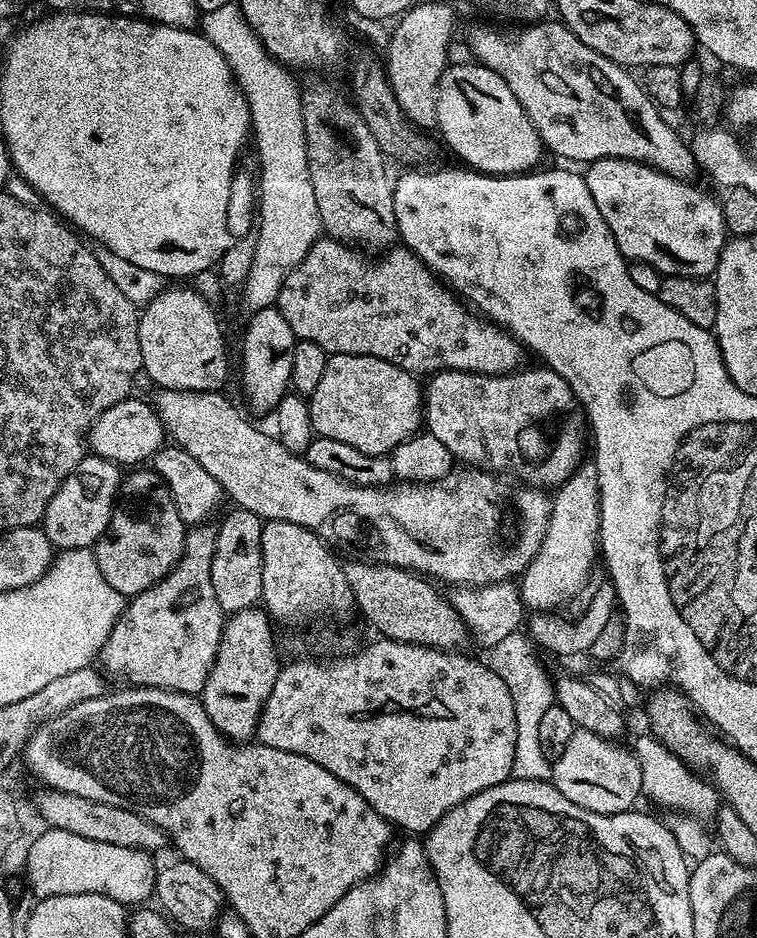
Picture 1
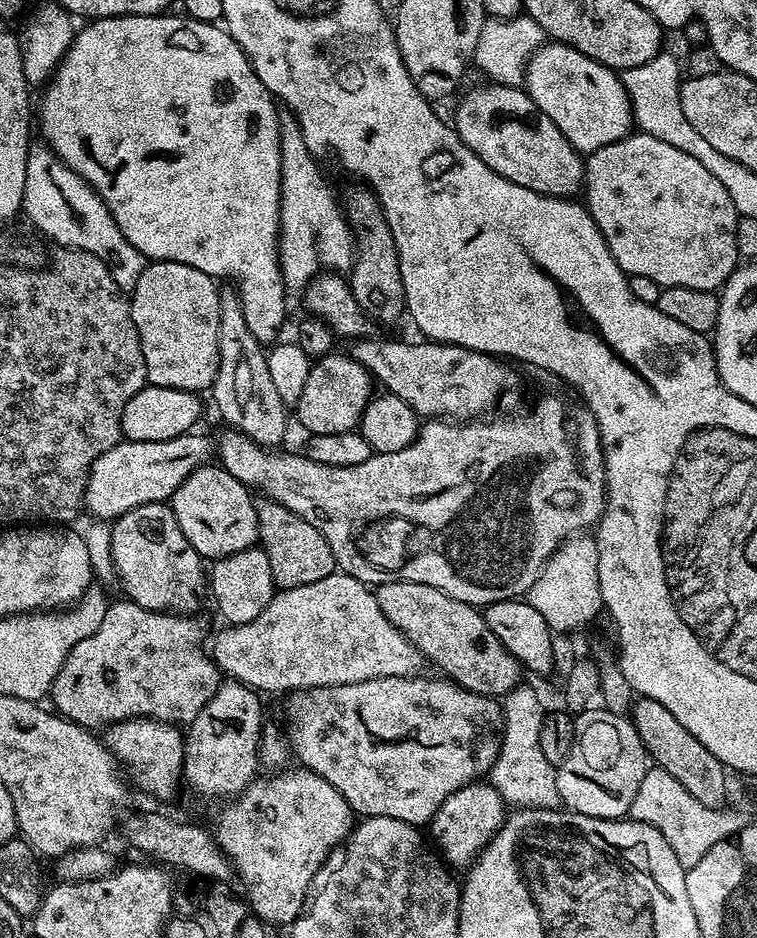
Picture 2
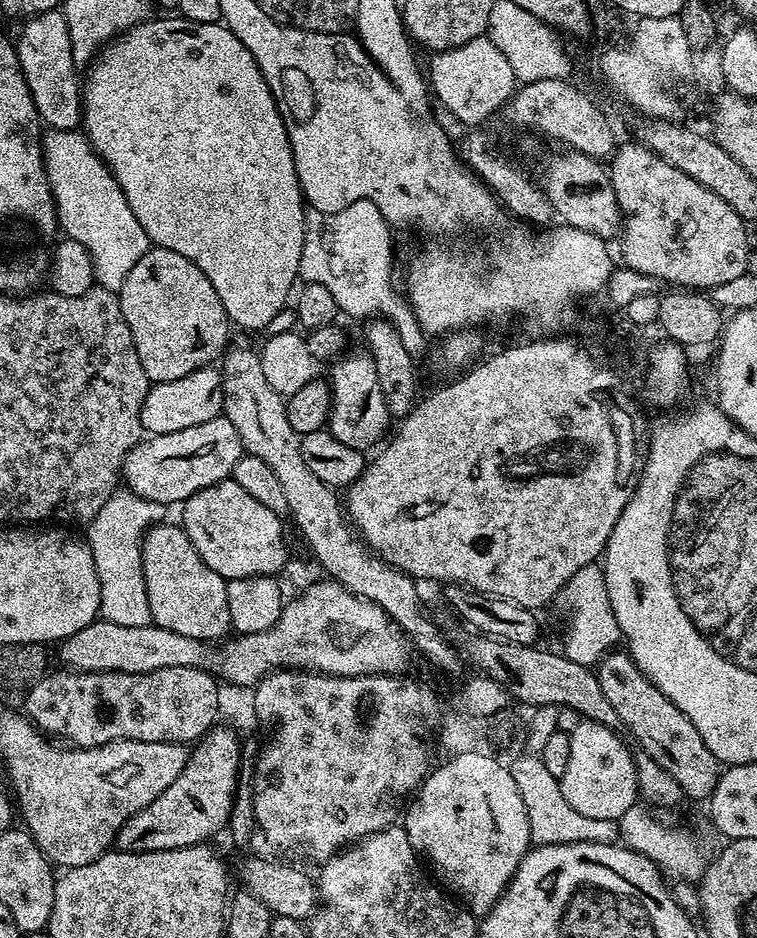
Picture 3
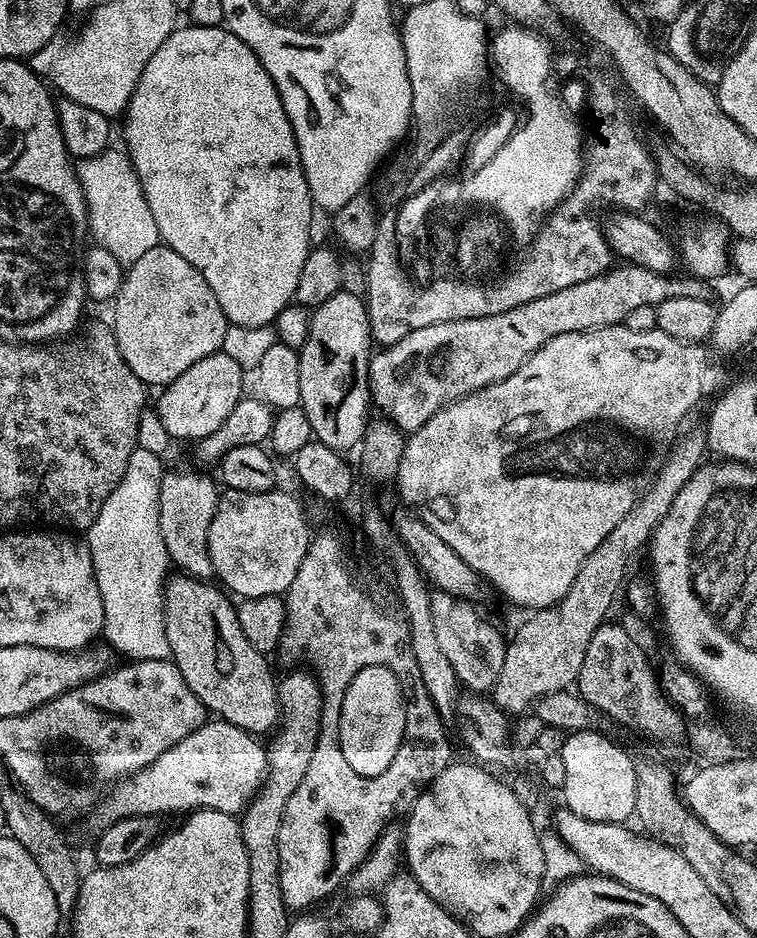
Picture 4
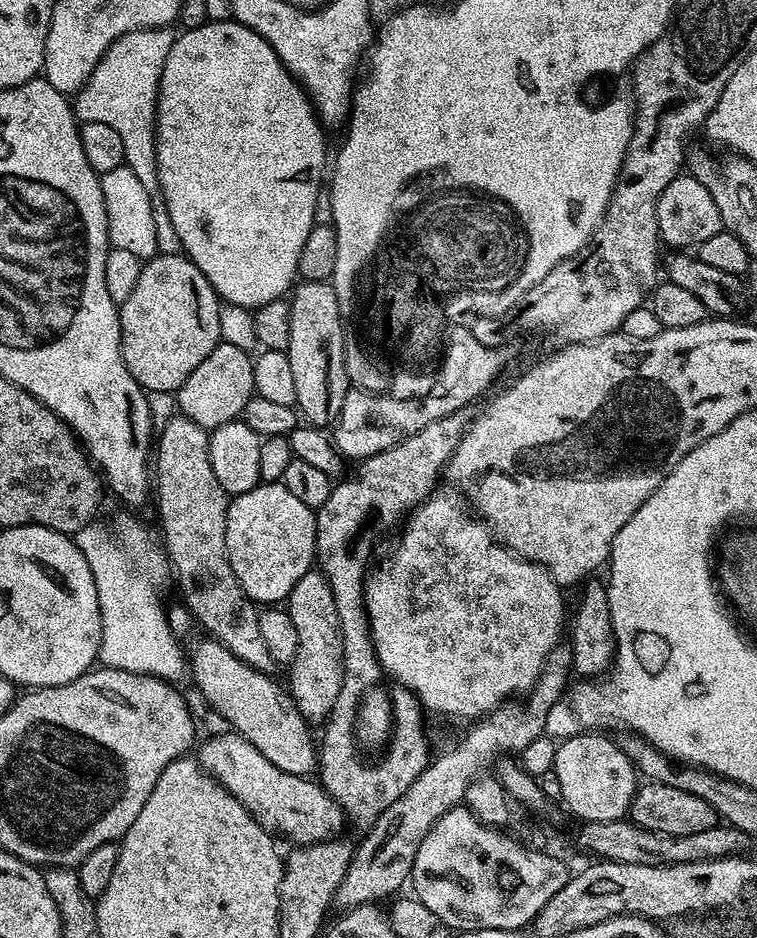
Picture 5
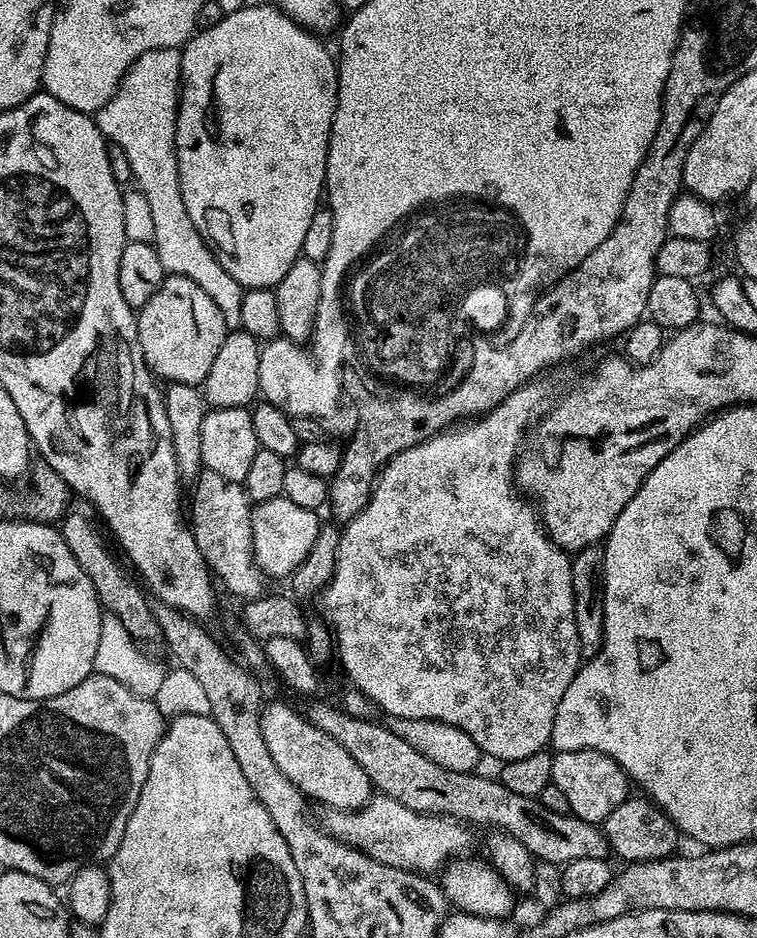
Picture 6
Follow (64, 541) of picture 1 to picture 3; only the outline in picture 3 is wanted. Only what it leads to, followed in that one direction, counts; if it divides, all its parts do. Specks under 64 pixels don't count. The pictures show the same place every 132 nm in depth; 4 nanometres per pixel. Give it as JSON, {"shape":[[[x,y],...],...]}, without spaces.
{"shape":[[[221,414],[210,418],[210,422],[186,426],[186,430],[174,430],[174,434],[149,435],[141,439],[140,444],[134,446],[130,454],[126,454],[122,480],[127,491],[150,502],[180,506],[198,494],[198,490],[206,490],[206,486],[214,486],[229,479],[238,458],[243,455],[242,438],[238,438],[234,422]]]}

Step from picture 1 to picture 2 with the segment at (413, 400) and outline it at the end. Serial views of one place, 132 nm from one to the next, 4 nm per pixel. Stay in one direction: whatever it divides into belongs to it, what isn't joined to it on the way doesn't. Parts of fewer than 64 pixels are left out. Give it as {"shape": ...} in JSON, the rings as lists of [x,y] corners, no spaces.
{"shape":[[[329,354],[319,357],[313,363],[310,374],[306,378],[306,386],[302,386],[302,398],[294,406],[294,416],[300,419],[305,433],[342,434],[359,429],[360,420],[369,400],[374,395],[374,381],[371,372],[352,359],[351,355],[336,356]]]}

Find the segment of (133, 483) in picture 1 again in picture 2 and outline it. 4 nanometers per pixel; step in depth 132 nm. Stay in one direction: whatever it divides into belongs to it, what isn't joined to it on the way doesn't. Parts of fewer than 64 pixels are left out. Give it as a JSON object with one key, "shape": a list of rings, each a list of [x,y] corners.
{"shape":[[[143,504],[130,510],[124,516],[117,516],[112,529],[112,557],[118,577],[118,584],[124,587],[123,595],[138,606],[155,612],[174,612],[177,614],[196,614],[201,610],[200,595],[206,592],[206,564],[190,546],[186,534],[178,526],[171,507],[163,504]]]}

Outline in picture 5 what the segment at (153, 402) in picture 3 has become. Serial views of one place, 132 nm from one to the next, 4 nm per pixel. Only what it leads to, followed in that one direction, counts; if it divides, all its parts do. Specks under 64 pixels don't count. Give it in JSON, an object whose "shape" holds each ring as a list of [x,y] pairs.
{"shape":[[[223,342],[182,382],[174,400],[179,415],[198,422],[198,426],[209,430],[222,426],[226,422],[237,419],[243,413],[244,407],[252,399],[256,383],[254,382],[253,357],[249,353],[238,350],[238,346],[230,346]]]}

